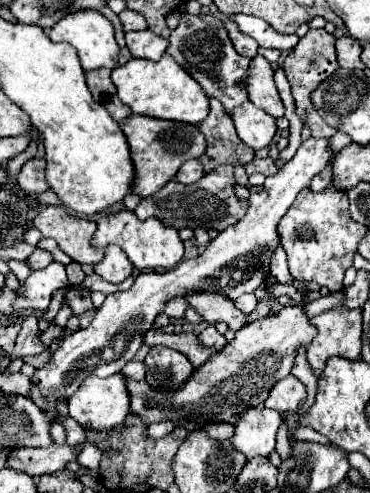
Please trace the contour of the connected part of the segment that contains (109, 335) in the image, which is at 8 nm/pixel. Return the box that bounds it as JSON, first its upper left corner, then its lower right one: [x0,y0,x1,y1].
[30,139,332,421]

